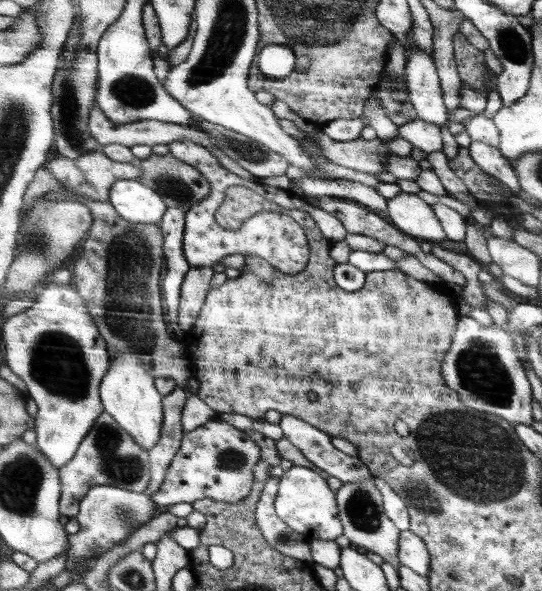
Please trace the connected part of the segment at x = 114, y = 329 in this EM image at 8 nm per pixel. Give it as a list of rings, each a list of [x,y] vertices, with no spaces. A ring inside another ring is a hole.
[[[46,165],[37,172],[29,186],[24,212],[31,212],[37,204],[37,197],[46,195],[49,190],[63,191],[64,195],[85,204],[92,211],[93,224],[81,255],[73,265],[72,284],[83,296],[92,319],[107,341],[111,359],[117,355],[135,355],[153,377],[174,379],[177,387],[186,389],[191,361],[185,359],[183,345],[169,337],[161,309],[159,271],[163,265],[164,249],[161,245],[164,245],[164,235],[161,235],[160,227],[157,224],[131,223],[121,218],[108,201],[93,201],[86,195],[66,191]]]

